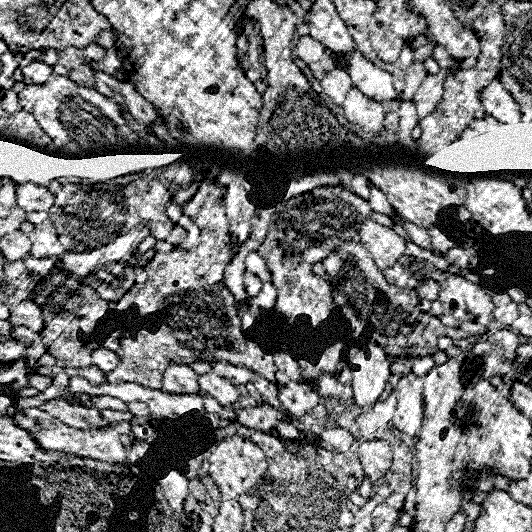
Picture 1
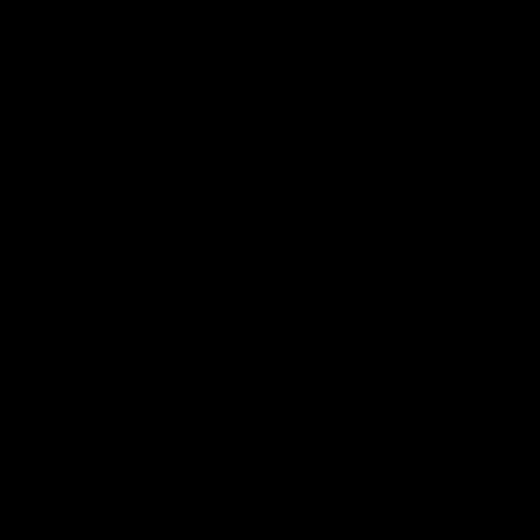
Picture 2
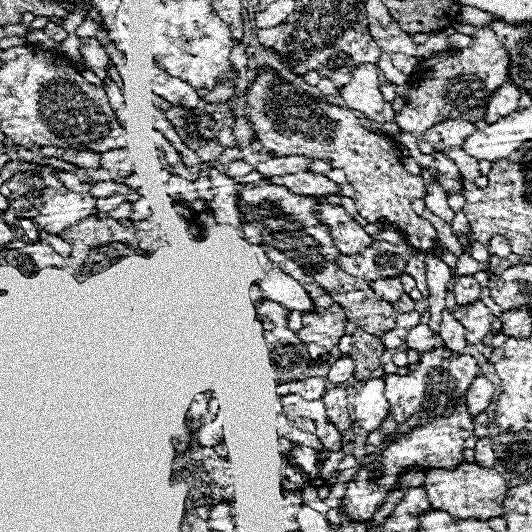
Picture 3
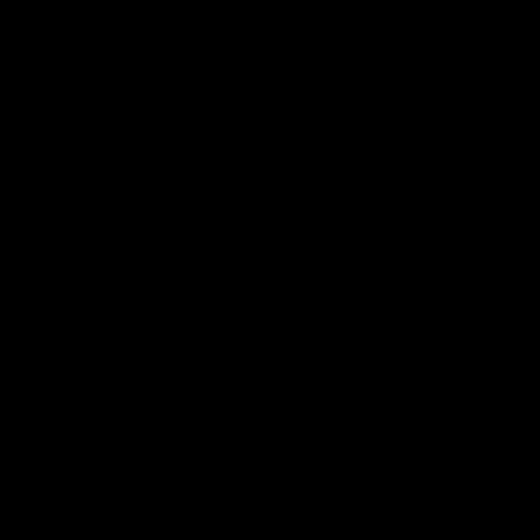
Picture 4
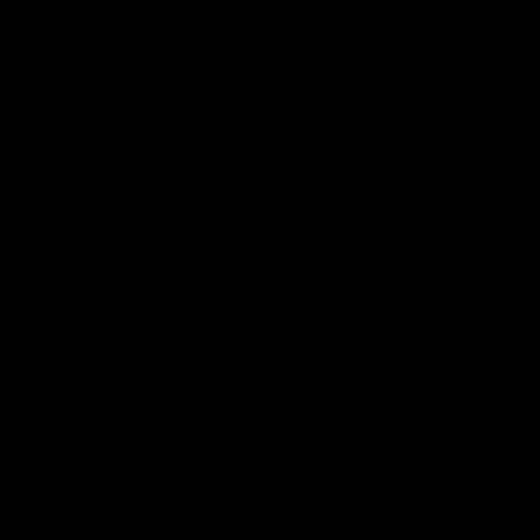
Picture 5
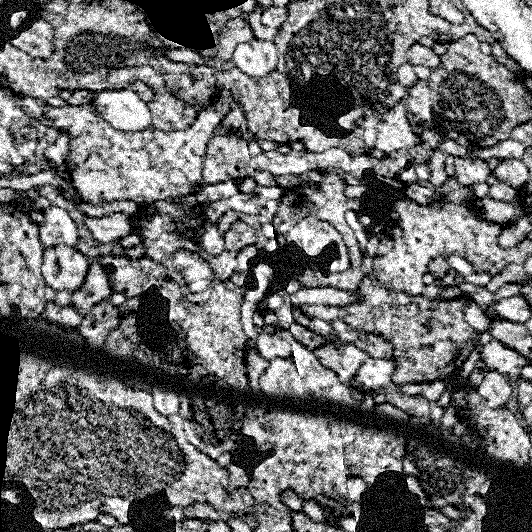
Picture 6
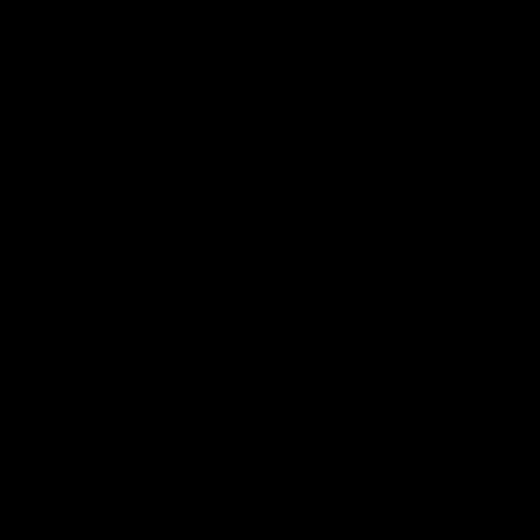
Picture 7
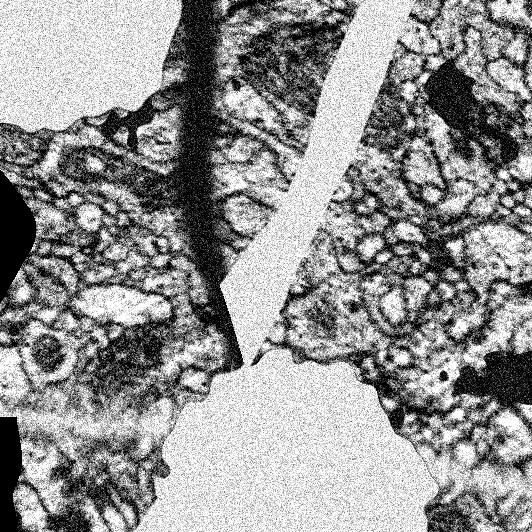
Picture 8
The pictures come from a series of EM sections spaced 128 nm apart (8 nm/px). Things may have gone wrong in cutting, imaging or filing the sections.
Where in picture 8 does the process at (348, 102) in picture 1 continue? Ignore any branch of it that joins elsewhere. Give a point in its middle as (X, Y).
(421, 168)

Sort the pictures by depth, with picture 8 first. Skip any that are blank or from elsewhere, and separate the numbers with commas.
8, 6, 3, 1

